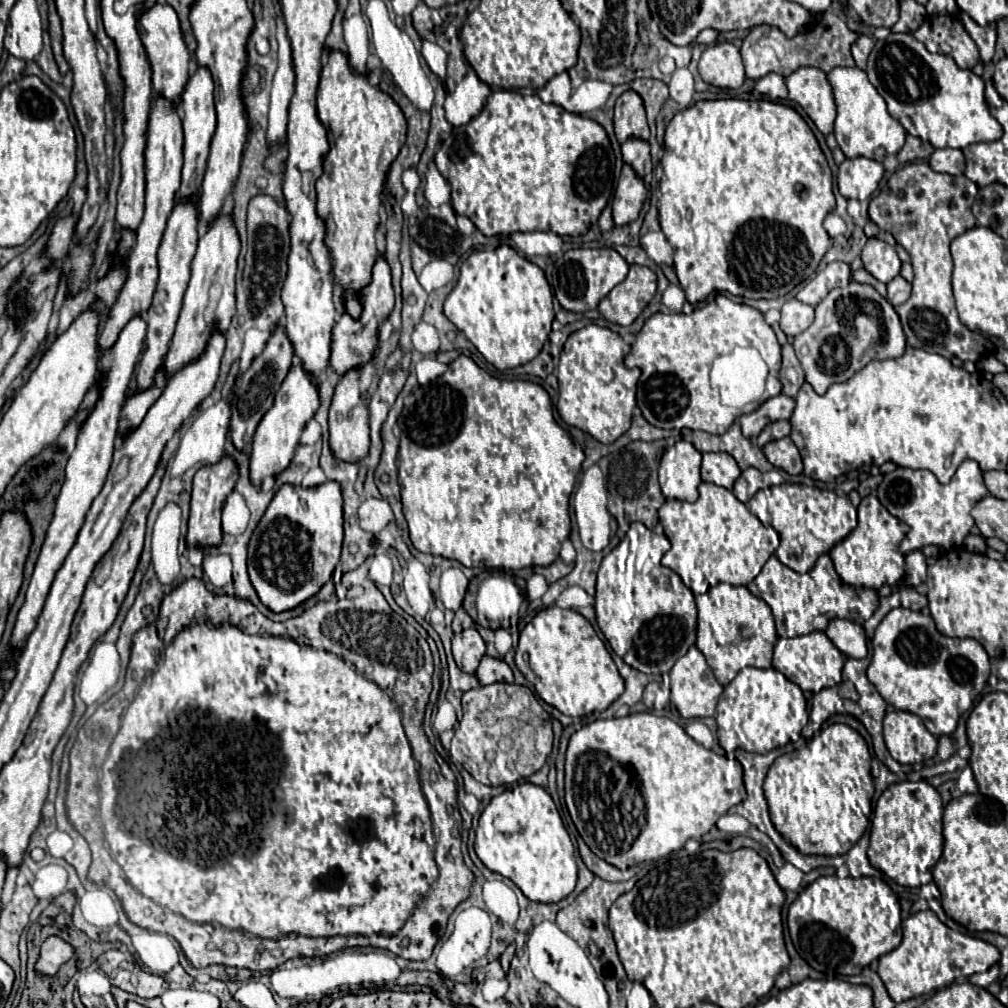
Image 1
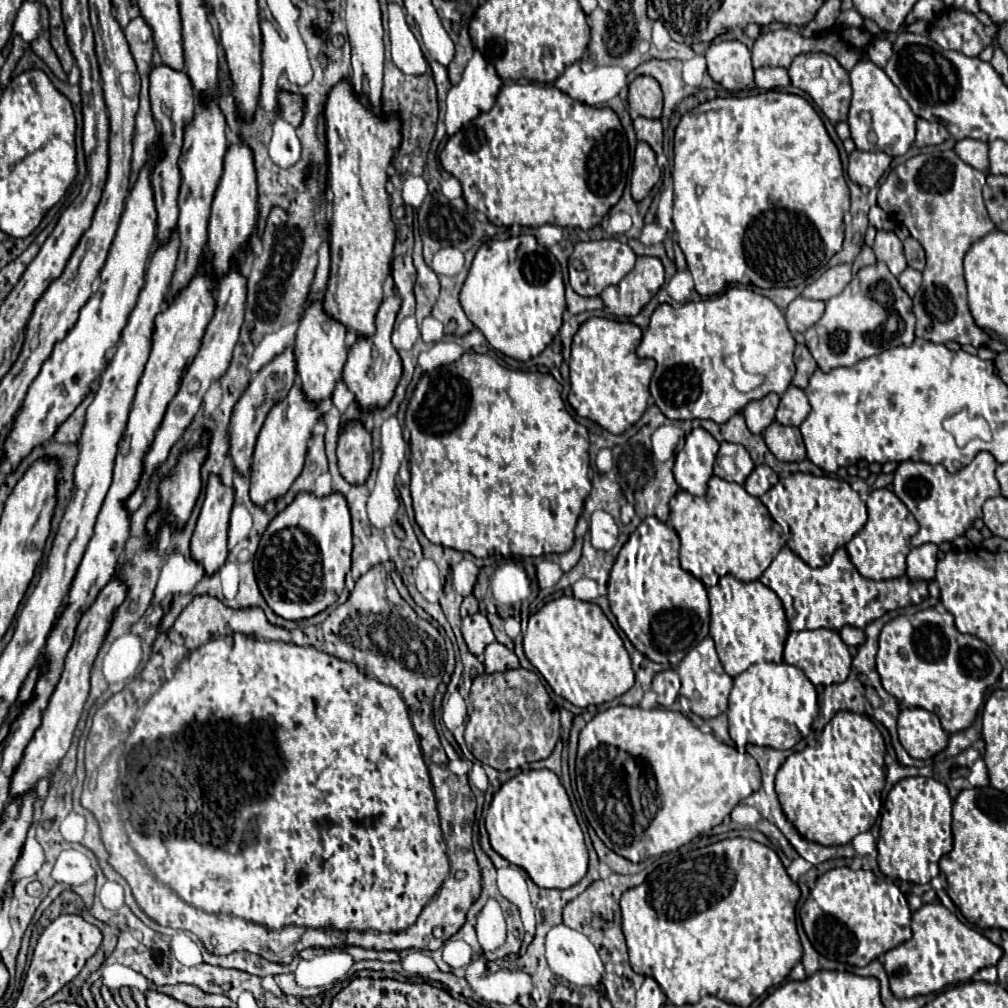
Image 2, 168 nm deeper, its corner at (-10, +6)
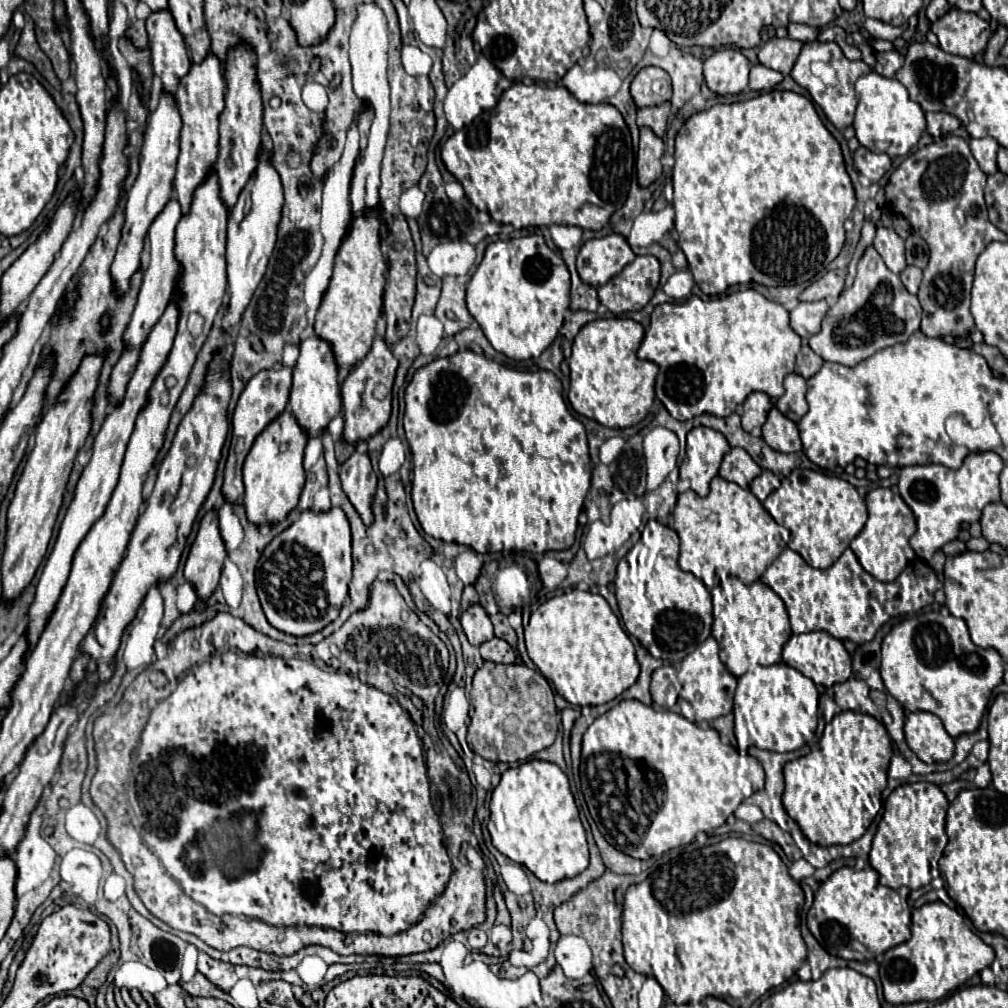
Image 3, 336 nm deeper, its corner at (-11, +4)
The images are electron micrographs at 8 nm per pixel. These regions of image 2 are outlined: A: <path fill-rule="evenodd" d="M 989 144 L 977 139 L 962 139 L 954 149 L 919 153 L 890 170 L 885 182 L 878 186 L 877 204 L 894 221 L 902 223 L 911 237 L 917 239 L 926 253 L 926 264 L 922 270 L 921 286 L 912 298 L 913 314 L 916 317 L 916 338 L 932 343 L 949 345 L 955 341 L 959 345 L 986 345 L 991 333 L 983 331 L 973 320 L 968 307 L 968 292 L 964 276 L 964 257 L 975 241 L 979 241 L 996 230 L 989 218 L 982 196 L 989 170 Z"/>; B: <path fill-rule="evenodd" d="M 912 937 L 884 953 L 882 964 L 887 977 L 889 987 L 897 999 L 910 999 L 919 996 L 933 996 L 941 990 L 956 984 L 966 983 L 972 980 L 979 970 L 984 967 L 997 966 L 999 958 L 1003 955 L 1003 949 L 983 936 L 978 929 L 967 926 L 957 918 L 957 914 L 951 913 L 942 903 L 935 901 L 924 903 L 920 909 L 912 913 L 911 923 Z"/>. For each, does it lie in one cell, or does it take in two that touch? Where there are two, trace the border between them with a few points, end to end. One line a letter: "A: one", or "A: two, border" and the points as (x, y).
A: two, border (954, 149), (961, 159), (985, 174)
B: one

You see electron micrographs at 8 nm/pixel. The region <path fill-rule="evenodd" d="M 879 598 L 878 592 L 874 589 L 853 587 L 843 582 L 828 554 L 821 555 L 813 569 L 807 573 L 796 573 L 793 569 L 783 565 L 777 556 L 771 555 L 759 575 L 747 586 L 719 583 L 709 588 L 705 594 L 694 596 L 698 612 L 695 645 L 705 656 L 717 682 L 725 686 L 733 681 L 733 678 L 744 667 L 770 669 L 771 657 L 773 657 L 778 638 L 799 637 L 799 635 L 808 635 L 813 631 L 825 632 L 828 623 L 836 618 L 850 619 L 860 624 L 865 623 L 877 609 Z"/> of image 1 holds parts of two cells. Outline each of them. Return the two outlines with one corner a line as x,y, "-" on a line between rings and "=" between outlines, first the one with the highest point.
828,554
821,555
807,573
796,573
783,565
777,556
771,555
759,575
746,587
769,605
778,638
799,637
813,631
825,632
828,623
836,618
865,623
877,609
880,598
874,589
853,587
843,582
=
719,583
709,588
705,594
694,596
694,600
698,612
695,645
701,651
701,654
705,656
709,668
713,670
713,674
721,686
728,685
730,681
733,681
733,678
744,667
770,669
771,657
773,657
778,636
772,612
763,599
755,597
746,586

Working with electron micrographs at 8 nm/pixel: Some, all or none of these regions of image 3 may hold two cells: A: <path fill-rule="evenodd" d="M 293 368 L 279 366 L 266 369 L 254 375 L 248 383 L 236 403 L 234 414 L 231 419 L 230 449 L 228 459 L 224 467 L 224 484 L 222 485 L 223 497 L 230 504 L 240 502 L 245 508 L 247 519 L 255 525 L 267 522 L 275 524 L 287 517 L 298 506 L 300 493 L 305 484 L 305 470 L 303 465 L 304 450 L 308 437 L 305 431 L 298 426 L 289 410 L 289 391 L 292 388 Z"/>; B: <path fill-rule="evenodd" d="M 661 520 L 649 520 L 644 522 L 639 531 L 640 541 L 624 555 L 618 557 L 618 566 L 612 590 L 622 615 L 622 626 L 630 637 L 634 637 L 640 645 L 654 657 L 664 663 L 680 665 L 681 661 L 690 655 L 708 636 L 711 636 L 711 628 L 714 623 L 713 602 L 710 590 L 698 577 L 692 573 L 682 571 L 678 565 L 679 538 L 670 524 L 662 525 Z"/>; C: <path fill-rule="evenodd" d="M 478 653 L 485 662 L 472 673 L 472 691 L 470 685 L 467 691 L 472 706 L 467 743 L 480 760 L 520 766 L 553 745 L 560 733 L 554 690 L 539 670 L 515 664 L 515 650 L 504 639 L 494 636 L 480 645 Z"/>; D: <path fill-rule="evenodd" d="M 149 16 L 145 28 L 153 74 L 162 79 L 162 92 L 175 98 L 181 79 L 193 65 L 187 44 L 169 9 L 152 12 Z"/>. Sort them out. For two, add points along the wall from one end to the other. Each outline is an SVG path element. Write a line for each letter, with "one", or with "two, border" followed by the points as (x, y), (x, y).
A: two, border (287, 406), (255, 437), (243, 460), (242, 482), (244, 490), (240, 501)
B: one
C: two, border (485, 661), (490, 660), (497, 663), (514, 664)
D: one

